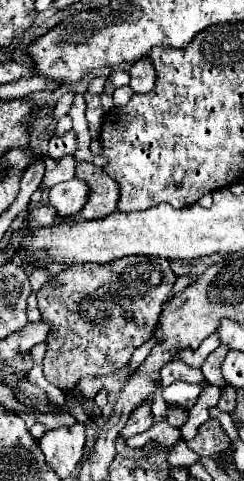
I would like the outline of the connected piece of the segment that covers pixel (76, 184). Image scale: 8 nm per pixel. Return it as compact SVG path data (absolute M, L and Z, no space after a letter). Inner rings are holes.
M81 179L59 183L49 191L49 203L57 209L57 215L77 215L87 203L89 185Z

